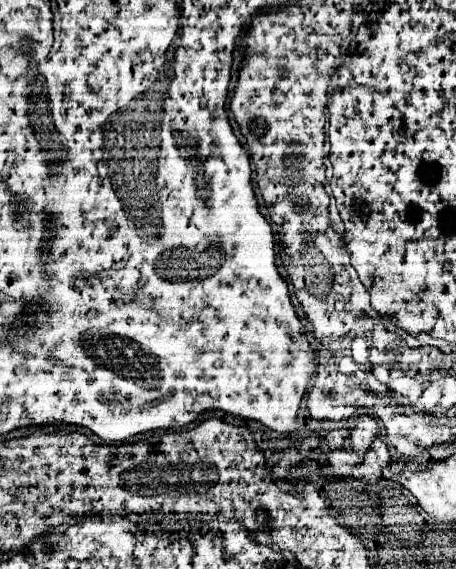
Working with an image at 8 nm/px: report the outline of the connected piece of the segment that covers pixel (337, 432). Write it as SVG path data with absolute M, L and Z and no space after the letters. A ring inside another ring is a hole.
M334 429L334 431L330 431L330 433L326 435L326 443L328 443L330 449L340 449L340 447L342 447L342 441L344 441L348 435L350 435L348 429Z

